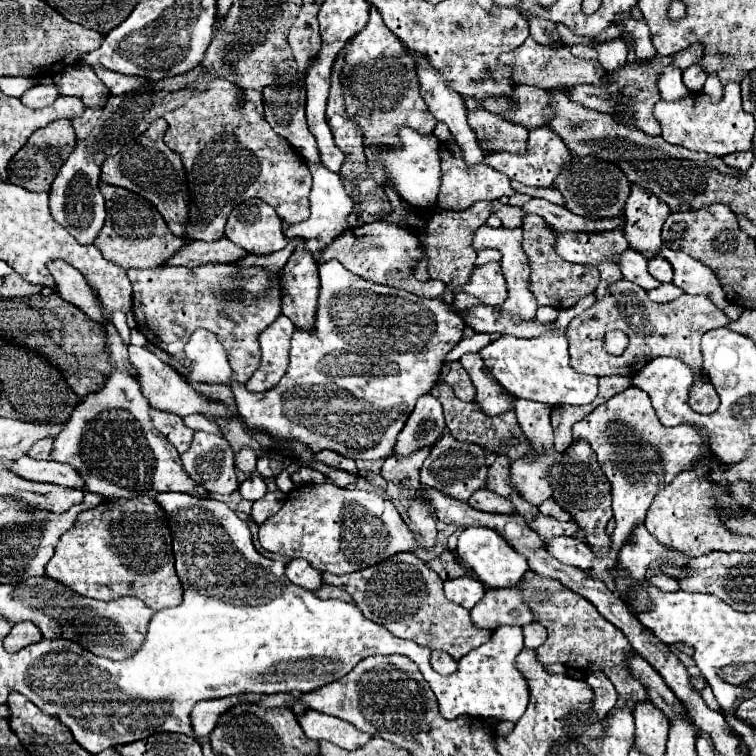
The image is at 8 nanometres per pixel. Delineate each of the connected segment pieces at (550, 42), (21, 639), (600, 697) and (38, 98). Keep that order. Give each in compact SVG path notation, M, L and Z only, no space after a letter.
M530 15L528 17L528 23L530 23L530 37L540 43L540 45L548 45L552 49L560 49L564 47L558 31L556 31L556 23L552 21L546 21L546 19L540 19L540 17L534 17Z
M24 621L24 623L16 623L12 627L10 635L4 639L4 649L8 649L10 653L16 653L38 641L42 641L40 629L32 621Z
M590 673L586 677L586 683L592 687L594 691L594 701L592 701L592 711L598 715L600 721L604 721L604 715L614 707L616 703L616 689L614 685L608 681L608 677L604 677L604 673Z
M52 83L52 85L48 85L48 87L34 85L32 89L28 89L28 91L20 97L20 101L22 101L26 107L30 107L30 109L42 109L42 107L52 105L52 103L56 101L56 97L58 97L58 89L56 89L56 85Z

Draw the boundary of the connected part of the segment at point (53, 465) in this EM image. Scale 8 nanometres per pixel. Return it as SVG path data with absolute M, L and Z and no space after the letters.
M20 457L20 459L16 459L12 463L12 471L20 473L20 477L30 479L30 481L54 483L54 485L62 485L62 487L84 489L84 479L68 463L38 461L38 459L32 459L32 457Z

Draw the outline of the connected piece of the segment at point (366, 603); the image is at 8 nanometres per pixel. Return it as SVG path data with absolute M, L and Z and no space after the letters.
M398 553L380 565L348 575L322 573L322 583L350 591L362 613L370 621L384 625L396 637L412 639L418 645L446 651L456 661L460 661L468 651L486 643L492 635L492 631L470 625L470 613L444 597L440 577L414 553Z

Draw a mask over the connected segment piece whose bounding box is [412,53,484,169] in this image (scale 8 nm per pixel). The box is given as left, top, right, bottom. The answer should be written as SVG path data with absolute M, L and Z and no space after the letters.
M412 53L412 55L416 57L416 63L418 63L420 93L422 93L424 101L426 101L428 109L432 111L432 115L434 115L438 121L442 121L442 123L448 125L450 133L454 135L456 143L458 143L460 149L462 149L462 157L464 157L464 161L466 161L466 167L472 169L472 167L480 165L480 163L484 161L484 151L480 149L480 145L478 145L478 141L476 141L476 133L474 133L474 131L470 129L470 125L466 123L466 105L464 105L464 99L462 99L458 93L452 93L452 89L446 87L444 77L440 77L440 73L436 73L436 71L432 69L432 65L424 63L424 57L420 57L418 53Z

